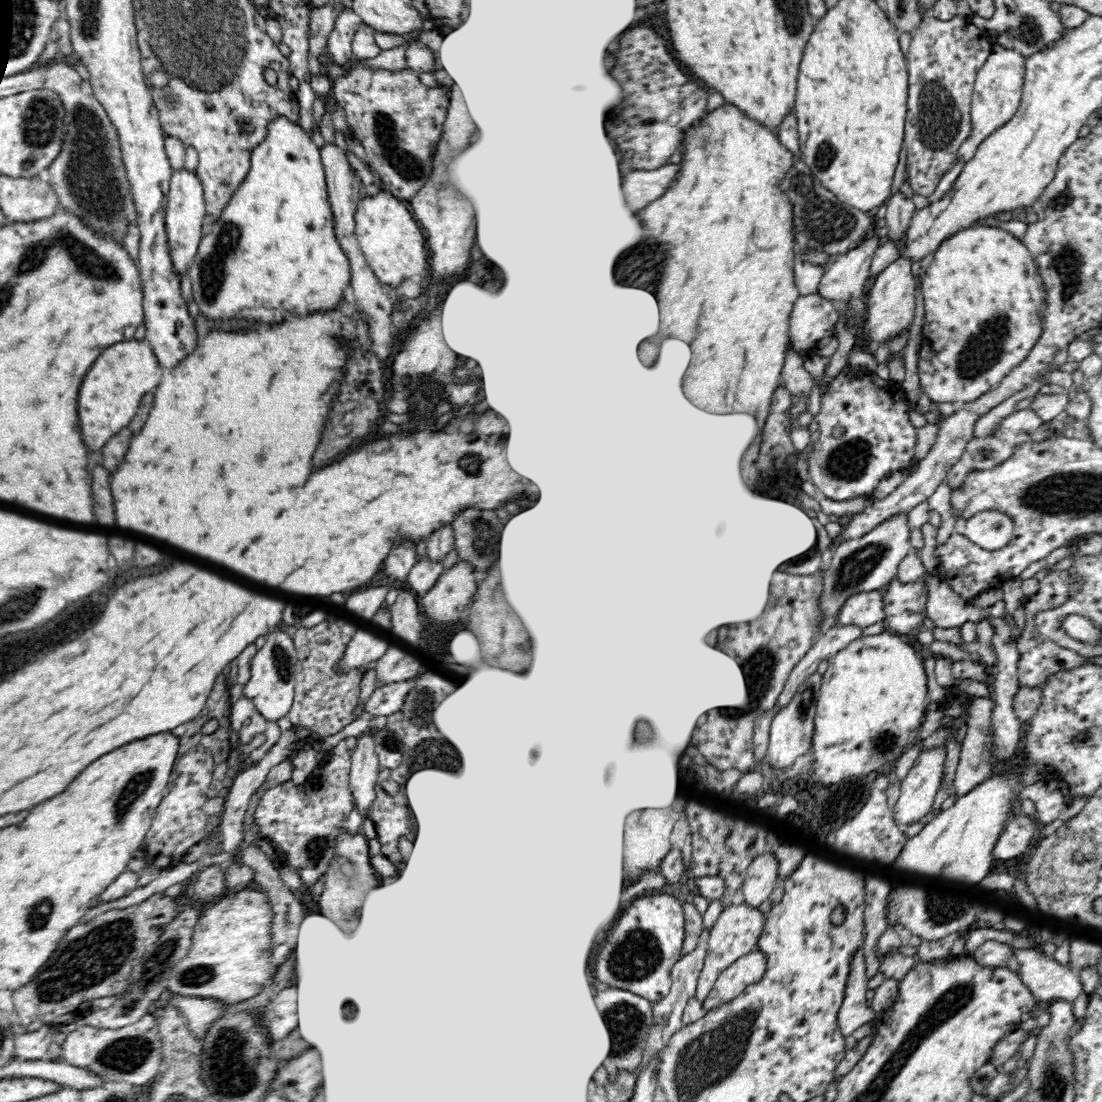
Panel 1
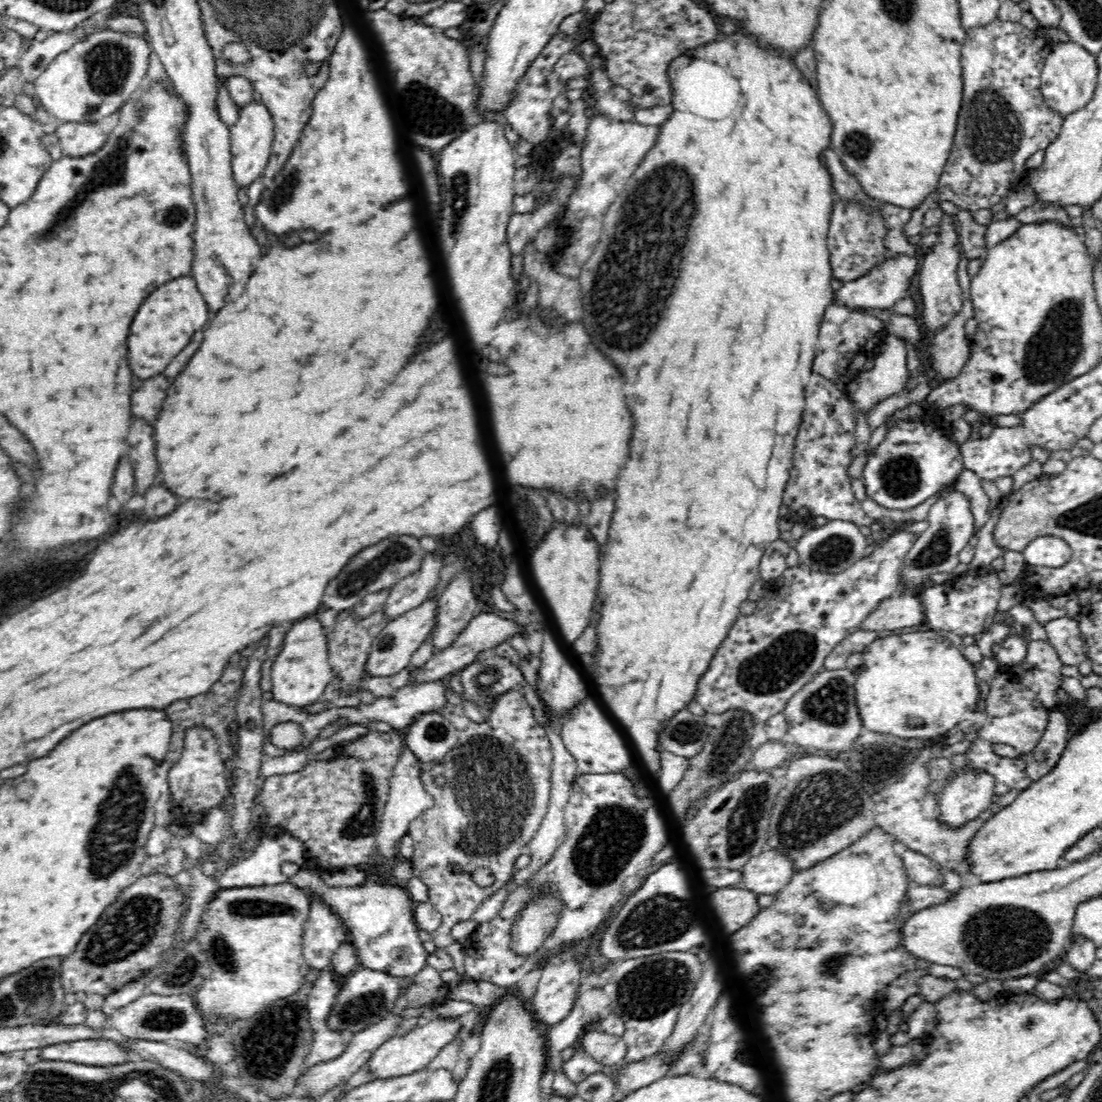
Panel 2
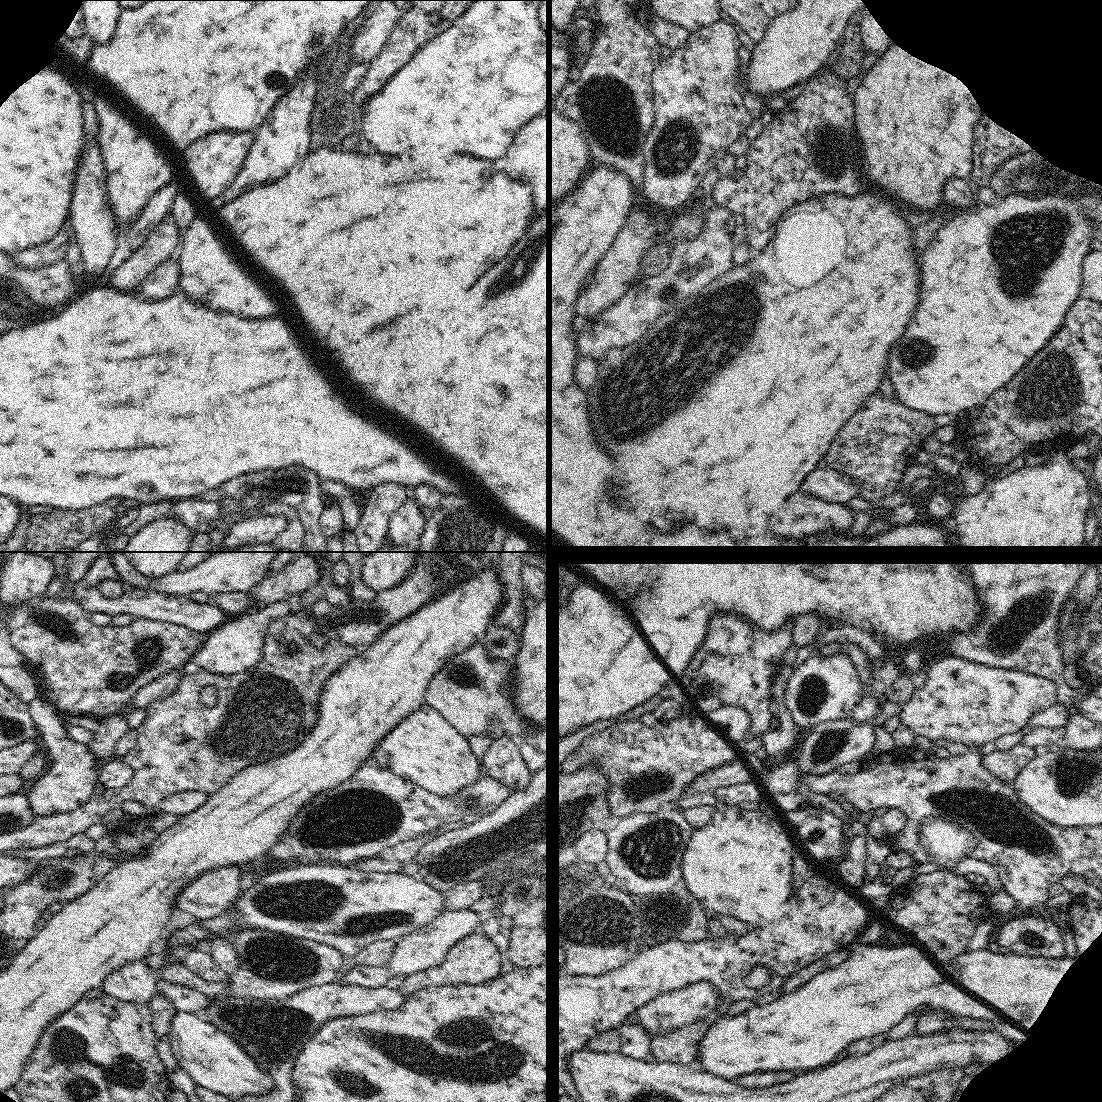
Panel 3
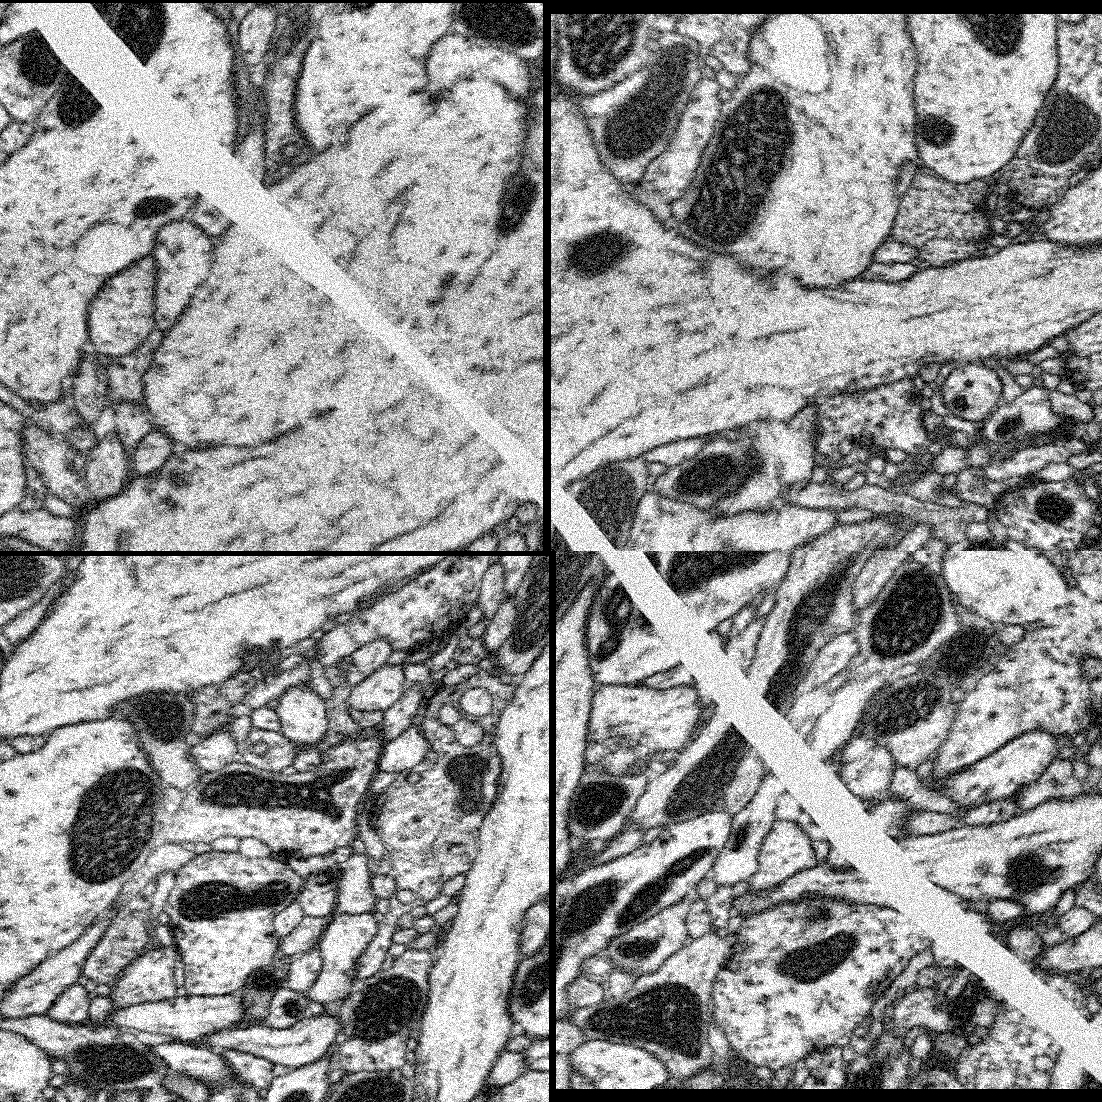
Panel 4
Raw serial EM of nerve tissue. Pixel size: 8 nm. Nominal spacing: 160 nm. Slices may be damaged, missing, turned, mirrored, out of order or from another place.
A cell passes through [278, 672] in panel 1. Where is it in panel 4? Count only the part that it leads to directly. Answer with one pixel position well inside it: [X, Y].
[303, 718]

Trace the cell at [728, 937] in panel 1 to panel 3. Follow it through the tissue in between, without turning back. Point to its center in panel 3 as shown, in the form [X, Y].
[476, 960]

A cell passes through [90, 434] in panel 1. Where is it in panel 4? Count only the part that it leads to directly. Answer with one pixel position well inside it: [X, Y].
[121, 317]

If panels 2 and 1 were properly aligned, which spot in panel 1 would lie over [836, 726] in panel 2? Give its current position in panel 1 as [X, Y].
[805, 754]

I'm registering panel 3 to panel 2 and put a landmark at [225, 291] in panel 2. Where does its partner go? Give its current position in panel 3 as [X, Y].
[264, 163]

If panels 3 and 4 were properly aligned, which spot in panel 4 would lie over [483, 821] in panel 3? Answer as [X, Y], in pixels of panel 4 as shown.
[701, 734]

